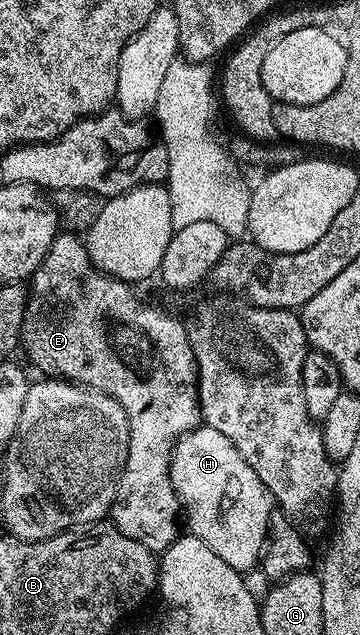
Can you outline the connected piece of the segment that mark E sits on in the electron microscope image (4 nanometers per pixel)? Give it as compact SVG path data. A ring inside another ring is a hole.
M59 233L52 241L52 245L48 249L48 253L42 259L42 263L35 269L32 276L32 284L28 291L28 302L26 305L26 316L24 317L24 325L22 326L21 346L26 347L26 355L30 358L30 363L36 370L42 371L43 376L53 377L56 379L69 379L71 383L81 383L83 387L96 387L103 391L105 395L110 395L120 403L122 407L130 407L130 414L138 415L138 411L142 411L142 415L150 415L150 419L154 419L154 423L134 423L134 427L138 427L138 431L134 431L134 435L138 435L138 439L134 439L134 455L128 453L128 461L130 464L130 475L126 476L126 483L118 483L118 492L114 498L114 503L110 506L109 518L120 533L124 533L128 537L138 539L146 548L155 553L166 551L178 540L180 534L180 504L178 495L174 491L174 486L170 480L170 452L174 450L174 444L187 435L189 431L193 431L199 426L202 409L198 405L198 373L194 365L194 354L192 353L192 345L190 344L190 333L185 322L181 323L174 315L169 315L166 311L161 311L158 307L149 307L146 303L141 303L134 296L135 288L127 283L124 279L115 279L112 275L106 275L94 266L94 262L88 257L85 242L77 234ZM150 435L154 435L154 439L158 439L158 443L150 443ZM150 451L158 451L158 459L150 459Z

